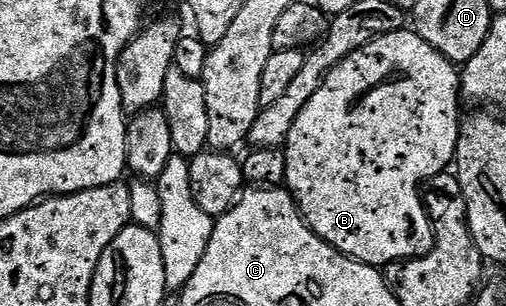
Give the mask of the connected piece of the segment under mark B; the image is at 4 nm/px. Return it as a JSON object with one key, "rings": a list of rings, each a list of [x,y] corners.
{"rings":[[[414,29],[394,31],[388,35],[378,35],[375,39],[357,49],[345,61],[337,64],[333,70],[323,77],[323,83],[309,97],[309,105],[297,113],[297,121],[293,121],[293,129],[289,129],[289,137],[285,144],[287,157],[287,181],[286,190],[291,192],[295,203],[299,207],[299,214],[314,231],[319,234],[330,247],[335,247],[343,255],[350,259],[356,259],[358,263],[368,263],[371,267],[386,268],[393,263],[403,263],[408,259],[420,259],[428,255],[435,245],[435,229],[431,218],[427,216],[423,208],[421,198],[421,185],[435,175],[444,174],[455,162],[455,150],[459,140],[459,99],[461,100],[461,75],[456,64],[450,63],[429,41],[420,37]]]}

